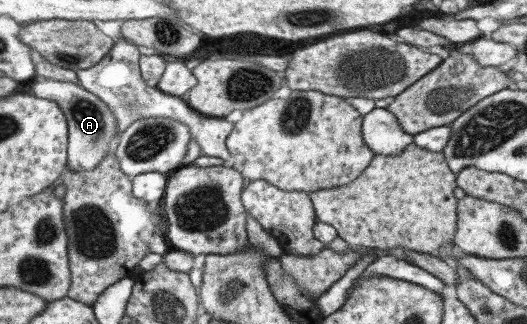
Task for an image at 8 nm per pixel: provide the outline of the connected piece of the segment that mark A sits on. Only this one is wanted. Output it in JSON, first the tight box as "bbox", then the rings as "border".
{"bbox":[29,76,117,173],"border":[[[35,76],[29,80],[29,94],[55,102],[67,124],[66,168],[73,173],[85,173],[97,166],[106,154],[113,151],[109,143],[117,135],[115,118],[109,108],[88,90],[73,82],[59,82]]]}

